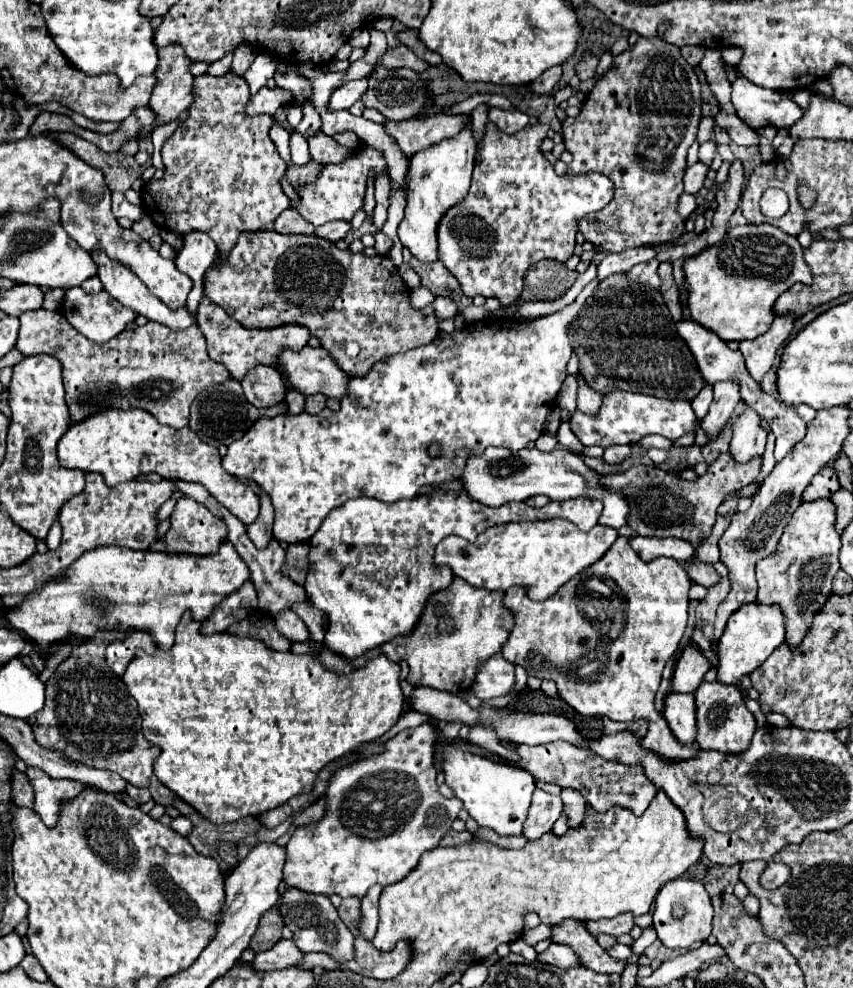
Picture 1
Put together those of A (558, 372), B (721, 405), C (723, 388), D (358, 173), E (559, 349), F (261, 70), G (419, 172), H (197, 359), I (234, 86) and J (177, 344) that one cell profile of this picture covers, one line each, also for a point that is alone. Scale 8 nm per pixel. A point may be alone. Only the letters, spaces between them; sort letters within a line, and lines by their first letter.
A E
B C
D
F
G
H J
I

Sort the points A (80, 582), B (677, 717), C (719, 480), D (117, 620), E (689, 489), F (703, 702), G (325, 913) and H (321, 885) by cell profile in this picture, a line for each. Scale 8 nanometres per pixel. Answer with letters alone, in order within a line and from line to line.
A D
B
C E
F
G
H

